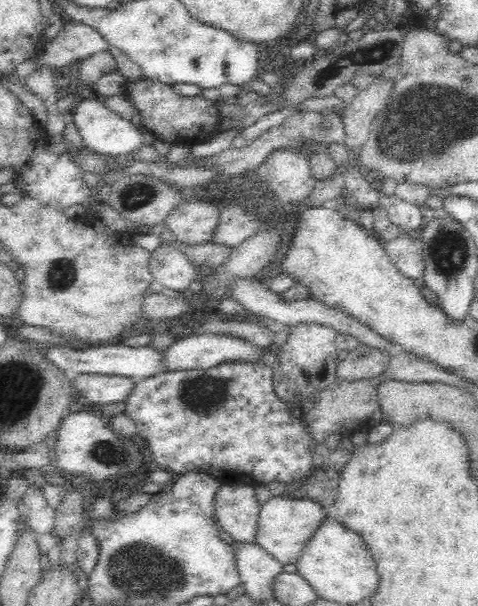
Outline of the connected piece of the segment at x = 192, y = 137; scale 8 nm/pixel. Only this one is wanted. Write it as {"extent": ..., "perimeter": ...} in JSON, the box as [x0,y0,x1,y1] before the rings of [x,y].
{"extent":[123,80,221,148],"perimeter":[[[155,80],[130,81],[123,95],[129,96],[137,111],[141,112],[141,123],[157,140],[188,148],[210,140],[219,130],[221,113],[219,104],[199,96],[178,95],[172,85]]]}

